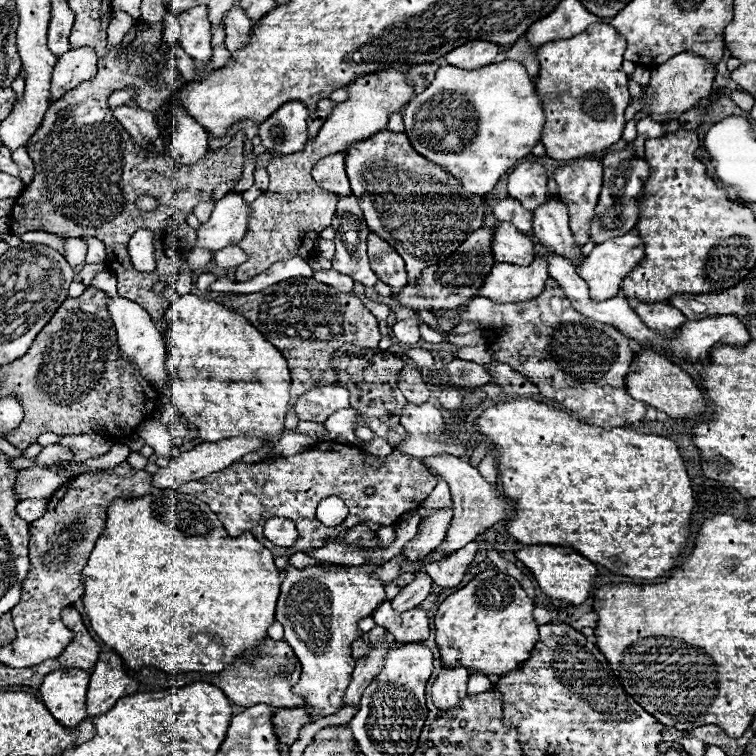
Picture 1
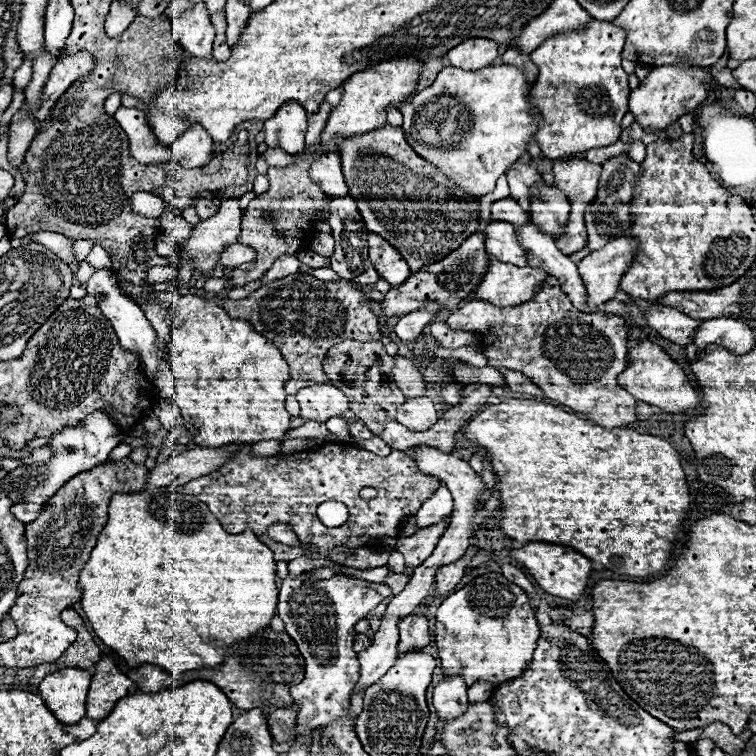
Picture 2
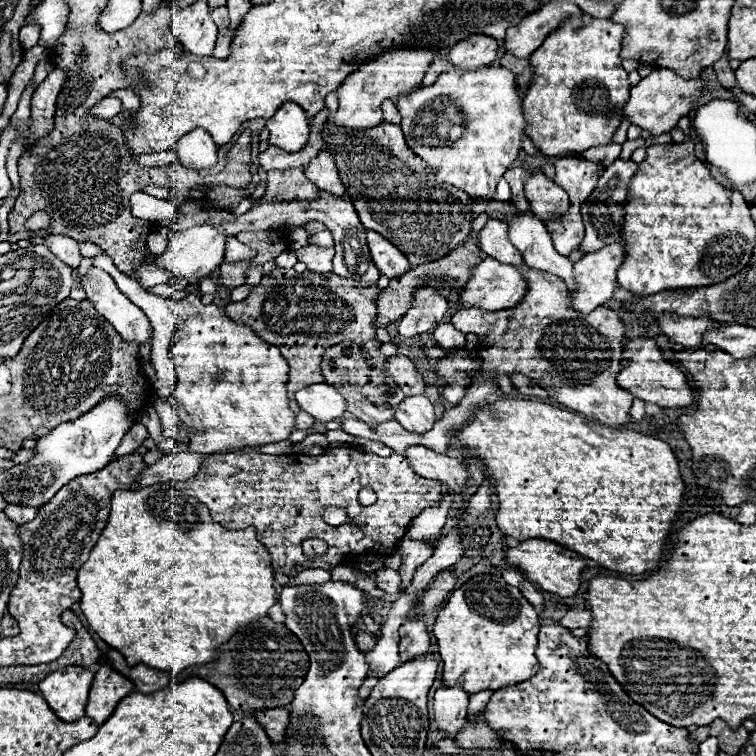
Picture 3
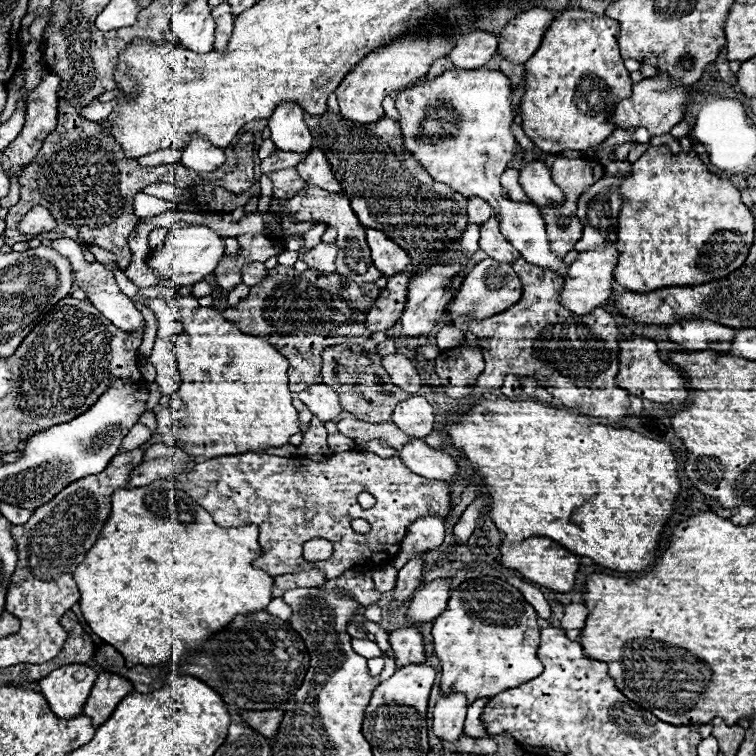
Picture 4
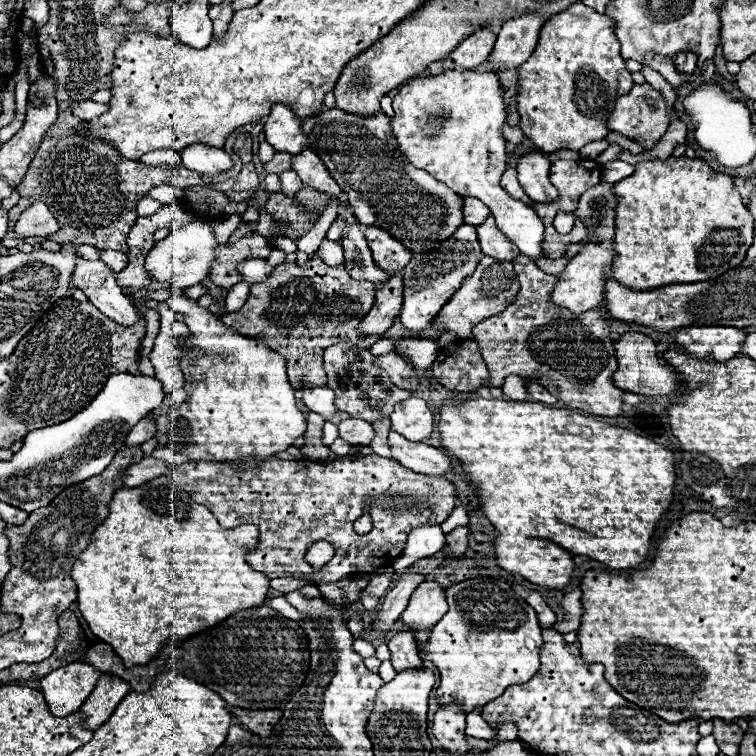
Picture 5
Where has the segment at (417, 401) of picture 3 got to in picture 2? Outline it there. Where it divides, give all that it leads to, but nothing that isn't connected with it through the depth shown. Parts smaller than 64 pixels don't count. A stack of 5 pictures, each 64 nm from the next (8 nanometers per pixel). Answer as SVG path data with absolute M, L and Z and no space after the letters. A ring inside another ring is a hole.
M420 398L420 400L406 400L398 408L396 420L406 426L412 432L424 432L430 430L438 422L438 412L432 404L430 398Z

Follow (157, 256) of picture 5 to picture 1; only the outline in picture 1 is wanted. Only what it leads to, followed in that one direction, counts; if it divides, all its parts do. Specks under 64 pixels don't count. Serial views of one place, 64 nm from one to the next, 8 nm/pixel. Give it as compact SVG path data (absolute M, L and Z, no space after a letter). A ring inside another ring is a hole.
M228 192L224 198L216 200L210 220L200 224L196 246L216 252L224 246L238 244L248 230L248 220L250 206L242 200L242 194Z

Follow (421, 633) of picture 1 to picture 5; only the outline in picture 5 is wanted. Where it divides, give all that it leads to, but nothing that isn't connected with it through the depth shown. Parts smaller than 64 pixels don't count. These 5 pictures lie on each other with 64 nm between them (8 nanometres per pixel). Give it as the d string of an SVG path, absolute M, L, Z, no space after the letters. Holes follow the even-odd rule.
M398 632L392 638L388 638L388 648L392 652L392 666L396 668L396 672L404 670L404 668L418 668L422 666L422 658L418 654L418 646L416 646L416 638L414 632Z

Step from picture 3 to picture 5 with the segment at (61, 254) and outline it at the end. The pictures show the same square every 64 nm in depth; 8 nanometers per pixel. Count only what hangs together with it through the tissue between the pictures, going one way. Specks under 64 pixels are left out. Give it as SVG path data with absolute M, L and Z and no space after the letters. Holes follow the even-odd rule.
M78 256L72 282L104 316L108 316L116 324L132 326L138 322L136 308L116 284L116 274L104 262L84 260L82 256Z

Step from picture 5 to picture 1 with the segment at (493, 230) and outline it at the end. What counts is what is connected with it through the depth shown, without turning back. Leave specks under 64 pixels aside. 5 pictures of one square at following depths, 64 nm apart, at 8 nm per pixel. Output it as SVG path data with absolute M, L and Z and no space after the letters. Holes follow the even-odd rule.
M510 222L496 224L496 236L492 240L492 248L498 262L530 264L534 260L532 236L518 232Z

